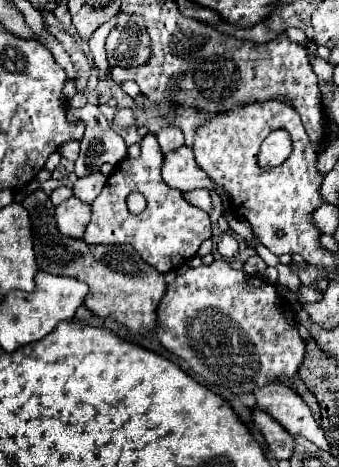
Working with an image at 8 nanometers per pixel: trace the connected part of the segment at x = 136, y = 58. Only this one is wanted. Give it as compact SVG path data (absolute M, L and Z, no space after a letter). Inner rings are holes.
M120 17L118 25L106 39L108 63L114 65L142 65L150 55L150 39L142 17Z

